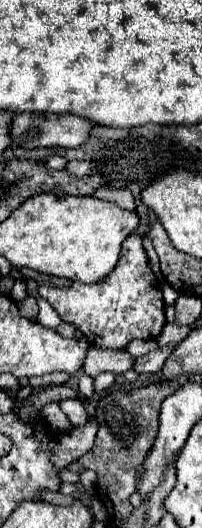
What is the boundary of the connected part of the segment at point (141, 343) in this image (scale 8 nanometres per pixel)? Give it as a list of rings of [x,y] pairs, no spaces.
[[[134,340],[130,346],[128,346],[128,352],[132,352],[132,356],[136,358],[136,356],[144,356],[144,354],[148,354],[148,352],[152,352],[152,350],[156,350],[158,348],[158,342],[156,340]]]

